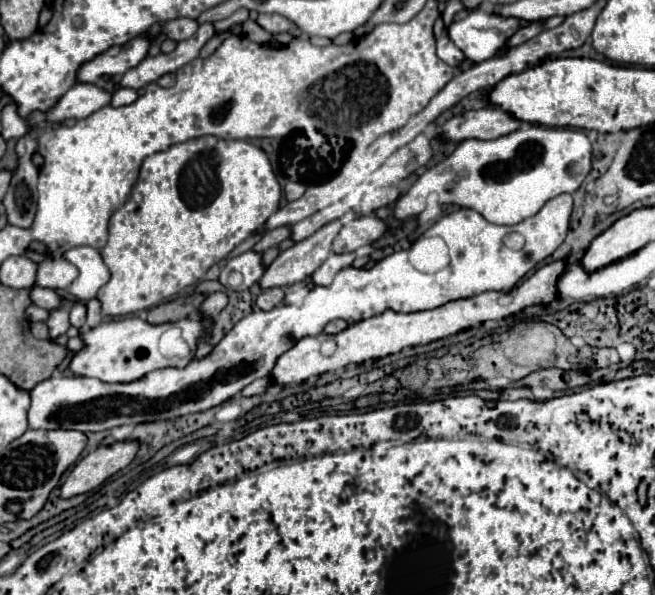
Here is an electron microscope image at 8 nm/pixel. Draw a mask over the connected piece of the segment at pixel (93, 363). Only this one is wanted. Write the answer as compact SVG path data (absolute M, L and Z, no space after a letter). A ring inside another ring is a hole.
M127 316L123 320L109 320L101 322L97 328L91 328L87 332L81 332L83 348L73 354L69 362L69 370L73 376L89 376L97 378L101 382L135 382L143 376L147 376L153 370L161 368L183 368L187 360L167 360L159 352L159 336L165 332L169 324L149 324L147 320L141 320L137 316Z

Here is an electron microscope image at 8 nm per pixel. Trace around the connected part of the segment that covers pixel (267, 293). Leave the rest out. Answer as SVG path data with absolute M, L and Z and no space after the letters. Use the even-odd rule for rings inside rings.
M267 288L259 294L259 298L255 300L255 304L261 308L261 310L269 310L269 308L275 308L283 302L283 288Z

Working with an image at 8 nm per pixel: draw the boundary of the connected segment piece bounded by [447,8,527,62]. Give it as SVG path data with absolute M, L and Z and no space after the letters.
M481 8L473 10L467 18L451 22L447 28L449 40L473 62L489 60L505 46L507 38L519 28L525 26L523 20L501 20Z

